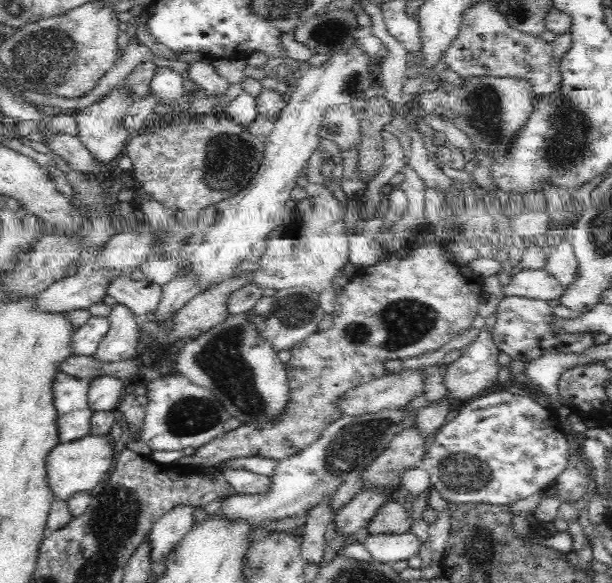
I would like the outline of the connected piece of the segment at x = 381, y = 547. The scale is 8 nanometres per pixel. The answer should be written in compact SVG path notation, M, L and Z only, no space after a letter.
M409 531L401 535L370 536L364 546L377 561L394 564L418 555L421 542L415 532Z

